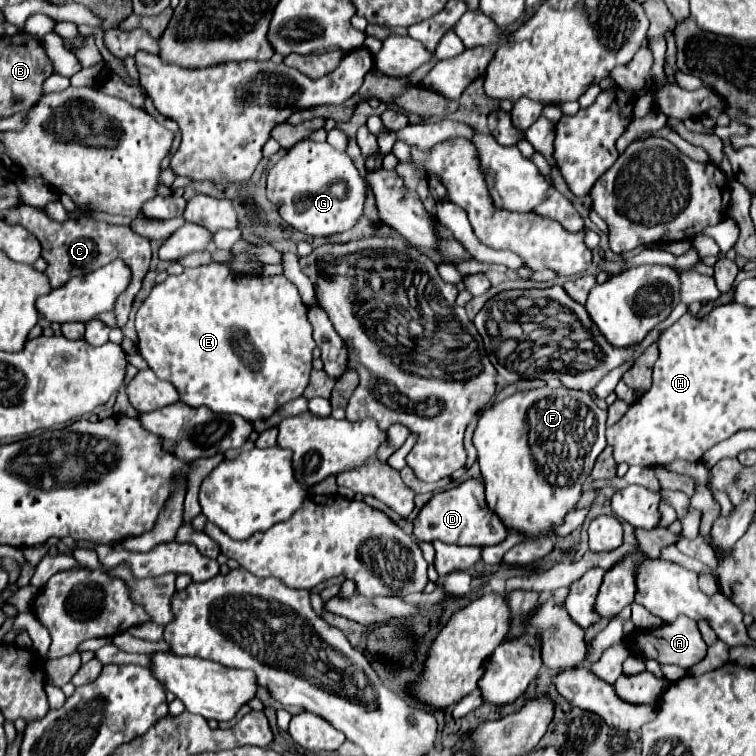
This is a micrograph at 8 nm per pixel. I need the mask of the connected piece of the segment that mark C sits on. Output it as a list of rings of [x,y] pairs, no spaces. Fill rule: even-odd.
[[[25,204],[15,206],[13,210],[7,210],[3,214],[3,220],[7,224],[21,224],[23,228],[27,228],[29,232],[33,232],[37,236],[37,240],[43,246],[41,256],[49,264],[45,274],[49,276],[49,282],[53,288],[59,288],[73,276],[89,274],[95,268],[101,268],[109,262],[113,262],[115,258],[123,258],[131,266],[132,278],[129,288],[117,298],[115,314],[117,314],[117,326],[119,328],[125,326],[129,310],[132,309],[131,304],[141,289],[141,282],[149,270],[151,244],[147,238],[137,236],[127,226],[113,226],[113,224],[107,224],[101,220],[91,220],[91,218],[75,218],[75,220],[67,220],[67,222],[57,222],[57,220],[51,220],[51,216],[47,216],[47,212],[43,212],[43,208],[25,206]]]

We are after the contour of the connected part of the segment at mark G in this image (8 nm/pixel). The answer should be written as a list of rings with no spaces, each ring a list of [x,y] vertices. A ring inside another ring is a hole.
[[[301,140],[299,144],[289,148],[287,154],[271,168],[267,176],[267,198],[277,206],[281,218],[293,228],[311,236],[333,236],[353,228],[363,214],[365,192],[367,186],[359,176],[355,164],[351,162],[351,158],[345,152],[335,150],[327,142],[315,142],[315,140]]]

